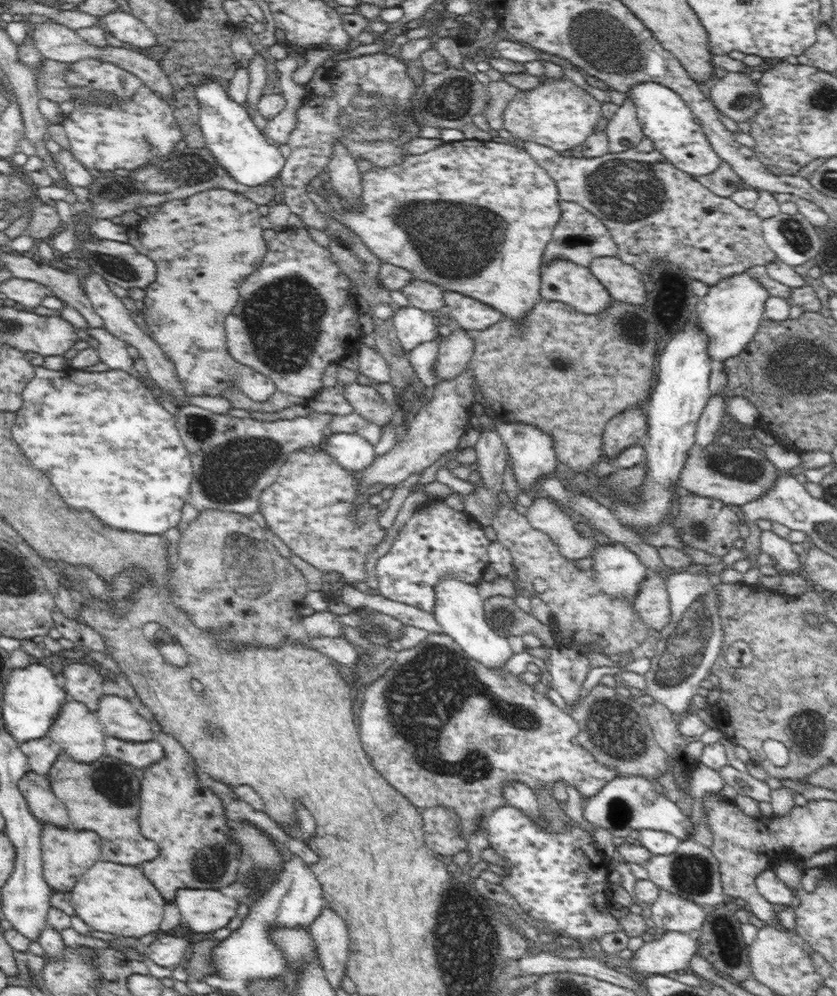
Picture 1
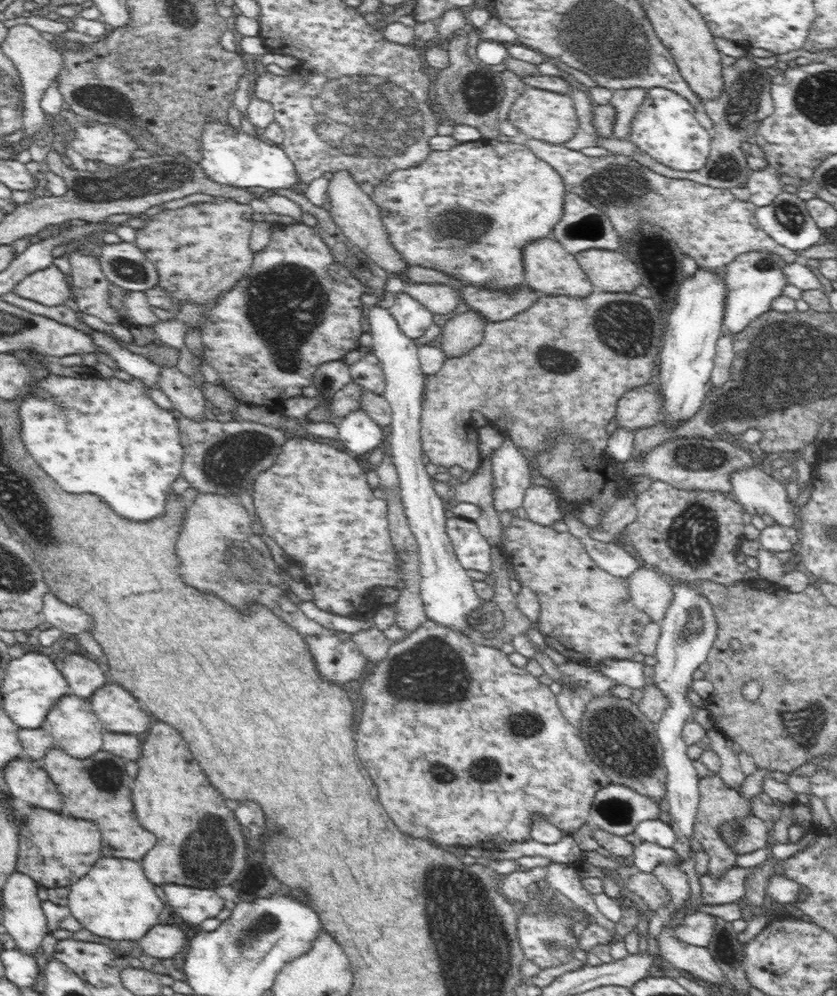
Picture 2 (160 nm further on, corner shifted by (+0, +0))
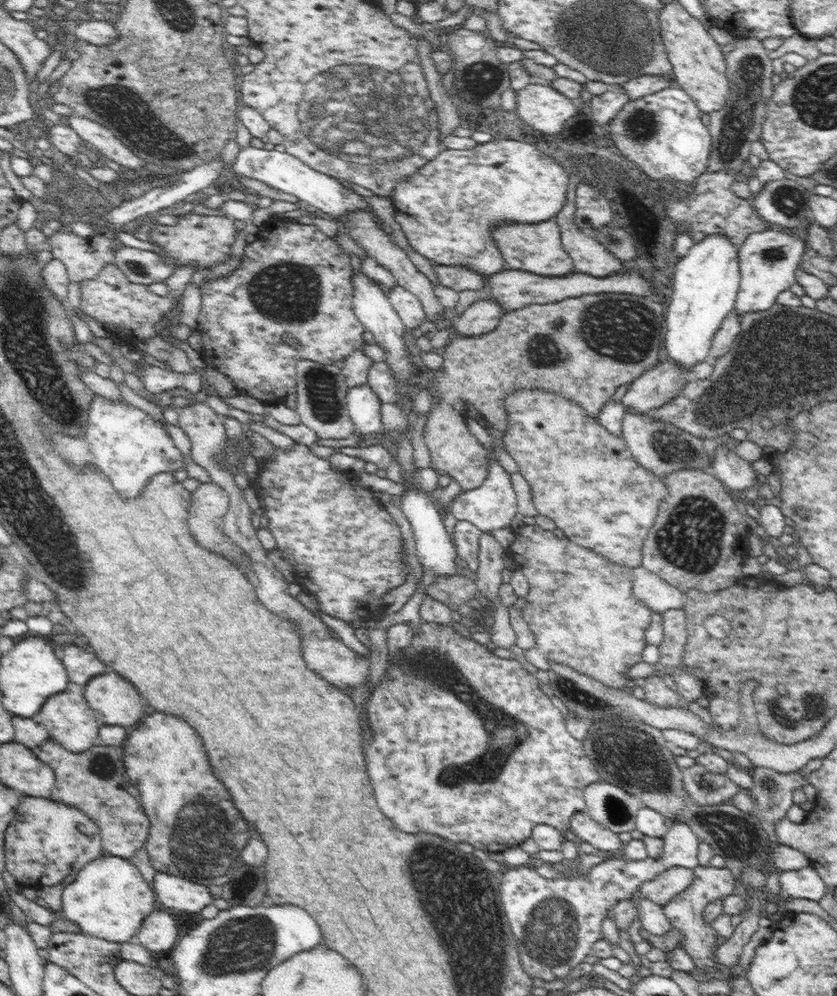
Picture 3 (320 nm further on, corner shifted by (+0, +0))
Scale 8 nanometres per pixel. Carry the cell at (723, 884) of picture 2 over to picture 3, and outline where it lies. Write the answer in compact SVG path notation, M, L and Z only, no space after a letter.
M698 865L692 884L661 906L666 918L671 922L672 928L680 932L682 948L686 954L690 955L695 964L693 972L706 973L710 976L722 975L723 973L714 954L716 940L719 936L711 924L704 919L704 910L709 902L716 899L724 900L727 896L732 895L735 881L733 872L728 867L717 868L711 865L709 867Z

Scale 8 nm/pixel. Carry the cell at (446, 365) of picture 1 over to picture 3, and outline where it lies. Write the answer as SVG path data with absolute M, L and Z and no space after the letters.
M482 300L471 304L459 317L454 318L452 327L459 335L480 336L494 330L505 313L496 300Z

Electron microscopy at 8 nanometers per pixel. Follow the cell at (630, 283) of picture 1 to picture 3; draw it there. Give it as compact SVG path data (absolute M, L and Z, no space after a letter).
M570 176L568 198L554 218L560 228L562 247L573 261L576 272L595 278L622 274L626 270L623 262L610 255L592 236L582 233L575 224L575 190L578 183L577 176Z

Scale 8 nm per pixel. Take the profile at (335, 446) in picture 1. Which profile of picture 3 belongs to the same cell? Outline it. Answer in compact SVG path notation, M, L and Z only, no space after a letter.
M368 382L347 389L347 409L350 421L354 423L354 432L374 434L384 430L380 414L381 403Z

